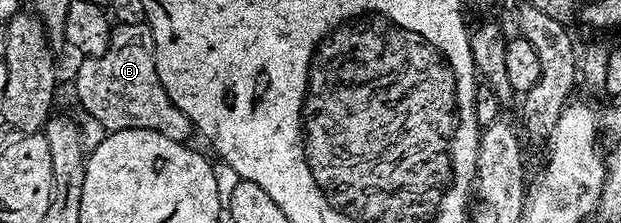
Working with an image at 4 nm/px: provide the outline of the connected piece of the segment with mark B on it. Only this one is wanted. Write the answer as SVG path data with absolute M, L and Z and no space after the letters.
M116 23L111 30L109 50L100 56L84 56L78 61L79 69L75 72L73 87L77 104L87 111L90 119L101 122L107 132L117 130L153 130L157 134L165 134L165 138L173 138L184 142L190 141L193 136L191 119L188 118L165 94L165 86L161 86L161 78L157 74L155 61L155 39L153 30L148 24L121 24Z

